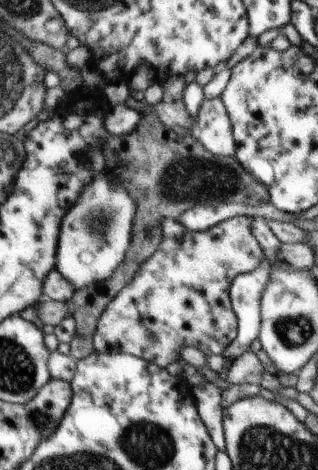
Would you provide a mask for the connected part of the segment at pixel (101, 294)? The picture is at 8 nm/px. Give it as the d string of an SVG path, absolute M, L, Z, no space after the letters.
M141 115L140 122L132 132L127 135L109 136L104 140L102 149L104 163L100 176L108 182L121 182L121 186L135 203L136 211L134 212L130 241L119 266L113 270L108 279L92 282L86 287L75 289L68 302L70 314L78 323L77 334L69 342L72 356L75 359L82 358L93 350L93 336L97 329L99 315L106 310L111 299L126 284L131 282L141 264L158 250L163 240L161 224L166 223L166 220L171 220L171 218L179 220L180 216L183 216L183 212L187 212L187 209L195 205L219 206L219 204L225 202L258 205L269 201L269 193L265 186L255 180L234 156L219 157L215 153L209 152L196 139L195 133L189 136L179 136L178 132L173 132L170 128L167 128L167 125L163 124L155 115Z

